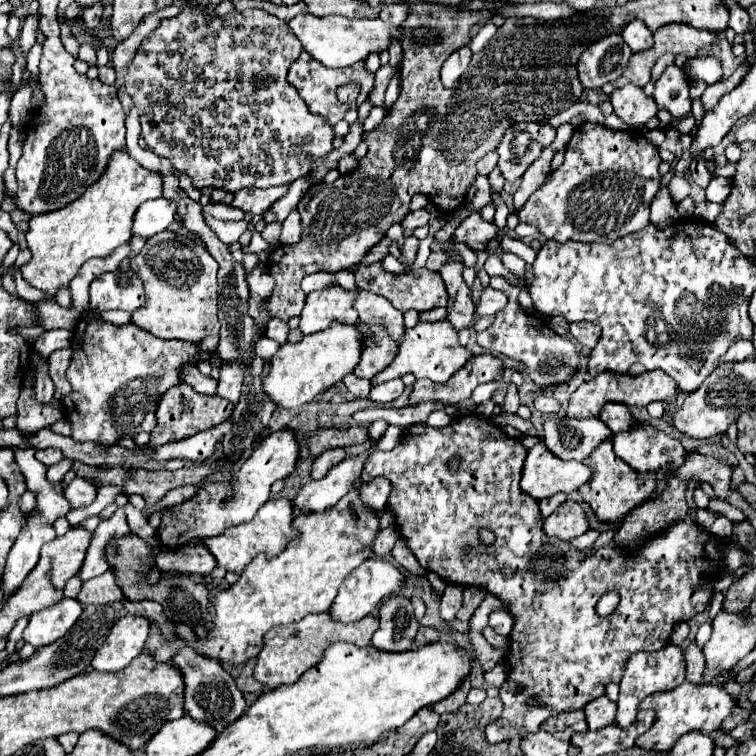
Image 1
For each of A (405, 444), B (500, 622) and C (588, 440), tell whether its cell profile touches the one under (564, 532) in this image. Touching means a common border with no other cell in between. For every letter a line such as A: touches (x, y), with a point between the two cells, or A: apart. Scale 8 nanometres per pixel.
A: touches (549, 535)
B: apart
C: apart

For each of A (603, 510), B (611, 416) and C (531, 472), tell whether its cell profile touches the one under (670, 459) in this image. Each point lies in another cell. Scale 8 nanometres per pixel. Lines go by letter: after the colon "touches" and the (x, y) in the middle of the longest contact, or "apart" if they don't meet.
A: touches (626, 462)
B: touches (626, 430)
C: apart

